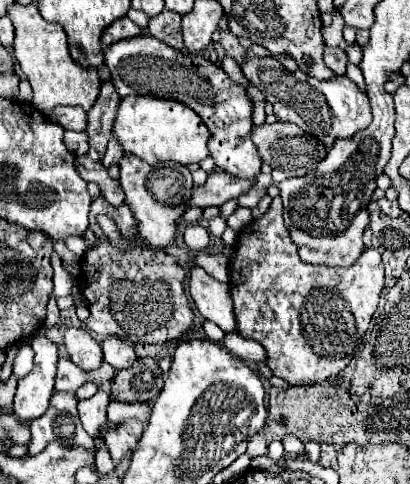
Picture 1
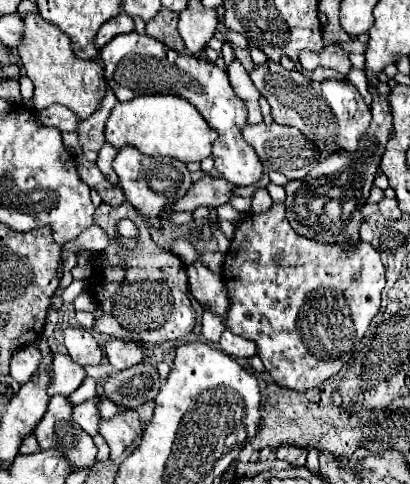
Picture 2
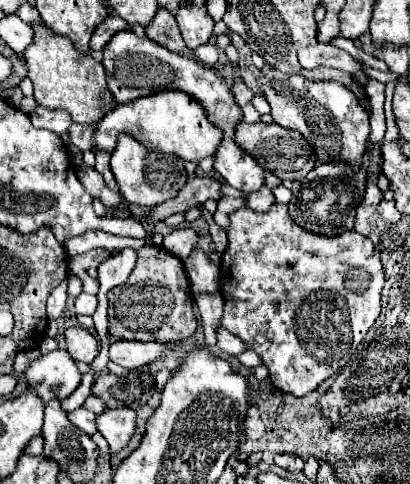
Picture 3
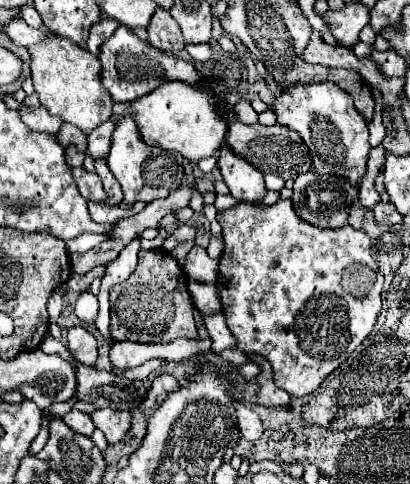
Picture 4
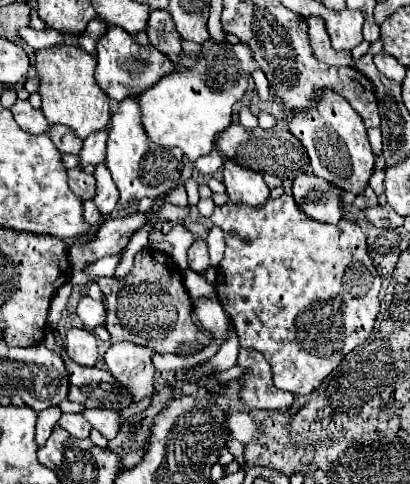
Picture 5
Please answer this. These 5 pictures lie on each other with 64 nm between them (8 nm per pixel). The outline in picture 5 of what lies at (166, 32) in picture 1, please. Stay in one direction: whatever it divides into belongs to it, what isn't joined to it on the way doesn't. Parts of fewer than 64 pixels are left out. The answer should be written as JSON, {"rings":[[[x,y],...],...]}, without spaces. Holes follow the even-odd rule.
{"rings":[[[152,10],[150,12],[146,34],[150,38],[150,44],[166,56],[182,52],[182,48],[180,48],[182,38],[174,28],[174,22],[172,22],[172,16],[168,10]]]}

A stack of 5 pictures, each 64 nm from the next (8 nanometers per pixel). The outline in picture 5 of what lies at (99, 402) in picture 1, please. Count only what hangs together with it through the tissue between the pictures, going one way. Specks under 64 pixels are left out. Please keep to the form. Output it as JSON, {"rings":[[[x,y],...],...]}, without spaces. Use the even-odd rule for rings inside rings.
{"rings":[[[62,414],[62,418],[58,420],[58,424],[72,436],[72,438],[88,438],[92,426],[88,424],[88,420],[84,420],[84,416],[80,414]]]}

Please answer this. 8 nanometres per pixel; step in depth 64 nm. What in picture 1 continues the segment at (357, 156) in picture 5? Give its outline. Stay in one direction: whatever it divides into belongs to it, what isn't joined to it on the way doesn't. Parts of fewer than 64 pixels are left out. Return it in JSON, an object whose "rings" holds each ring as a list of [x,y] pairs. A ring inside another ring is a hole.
{"rings":[[[252,54],[248,62],[242,66],[242,72],[274,106],[274,114],[280,122],[292,122],[300,126],[308,136],[314,136],[326,148],[330,148],[338,138],[352,138],[356,132],[364,130],[372,122],[366,92],[358,90],[358,86],[346,76],[336,76],[332,80],[306,78],[306,74],[300,70],[288,72],[278,62],[278,58],[256,58]]]}

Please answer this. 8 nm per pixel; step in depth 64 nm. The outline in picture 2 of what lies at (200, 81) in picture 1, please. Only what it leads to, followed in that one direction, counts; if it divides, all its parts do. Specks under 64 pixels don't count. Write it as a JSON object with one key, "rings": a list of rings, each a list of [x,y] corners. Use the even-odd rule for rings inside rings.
{"rings":[[[136,32],[118,34],[112,42],[108,42],[102,50],[104,62],[104,76],[108,88],[116,94],[120,102],[128,102],[136,96],[144,94],[176,94],[184,96],[196,110],[204,116],[204,120],[218,132],[218,140],[212,148],[214,168],[216,172],[226,178],[234,186],[252,186],[262,176],[262,164],[252,152],[248,144],[244,144],[240,130],[246,124],[246,106],[234,94],[228,74],[212,62],[206,62],[196,56],[180,54],[170,50],[168,46],[160,44],[150,36],[140,36]]]}

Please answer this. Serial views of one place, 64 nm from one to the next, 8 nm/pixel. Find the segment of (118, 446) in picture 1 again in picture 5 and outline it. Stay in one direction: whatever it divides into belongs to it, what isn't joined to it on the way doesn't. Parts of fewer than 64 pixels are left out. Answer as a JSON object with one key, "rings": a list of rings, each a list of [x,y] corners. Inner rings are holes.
{"rings":[[[84,410],[82,416],[90,422],[94,430],[102,432],[102,436],[108,440],[112,440],[122,426],[118,420],[118,412],[112,412],[112,410]]]}

